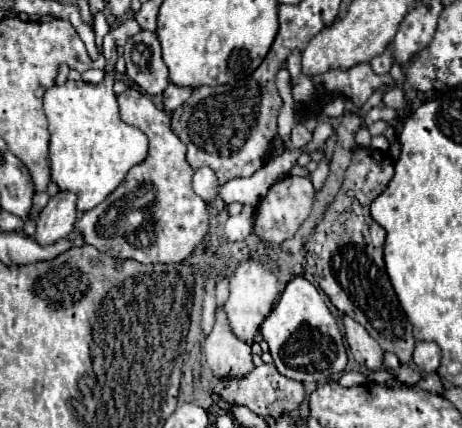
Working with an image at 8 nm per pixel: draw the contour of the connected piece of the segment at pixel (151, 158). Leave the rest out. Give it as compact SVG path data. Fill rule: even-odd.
M127 89L117 97L119 109L121 109L121 119L127 125L133 125L141 129L147 139L149 139L149 153L145 161L139 165L131 167L125 181L97 207L85 211L81 219L77 221L77 229L83 233L83 239L87 245L93 245L95 249L109 253L113 257L123 257L123 259L135 259L141 263L181 263L185 261L195 245L203 241L203 237L209 231L209 215L205 209L205 201L193 191L191 187L191 177L193 169L185 161L185 145L181 139L171 131L171 119L165 111L157 109L145 93Z

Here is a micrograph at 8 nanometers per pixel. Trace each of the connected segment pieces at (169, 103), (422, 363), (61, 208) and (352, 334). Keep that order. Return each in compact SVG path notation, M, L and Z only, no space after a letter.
M169 85L165 91L163 91L163 107L167 113L173 113L177 107L181 107L191 95L191 89L187 87L177 87L177 85Z
M417 341L415 351L413 351L413 361L423 373L435 373L441 363L441 349L437 343L427 343L427 341Z
M59 191L55 197L49 199L49 203L37 219L39 233L35 233L35 241L39 245L51 245L59 239L65 239L71 233L77 219L75 203L77 195L67 191Z
M347 315L343 317L343 327L345 327L345 339L349 343L355 361L359 365L365 365L369 371L383 369L383 349L367 333L367 329Z

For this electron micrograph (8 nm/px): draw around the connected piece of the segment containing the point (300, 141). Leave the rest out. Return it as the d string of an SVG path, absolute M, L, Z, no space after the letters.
M293 125L289 145L291 147L305 147L311 141L311 131L307 131L303 125Z

